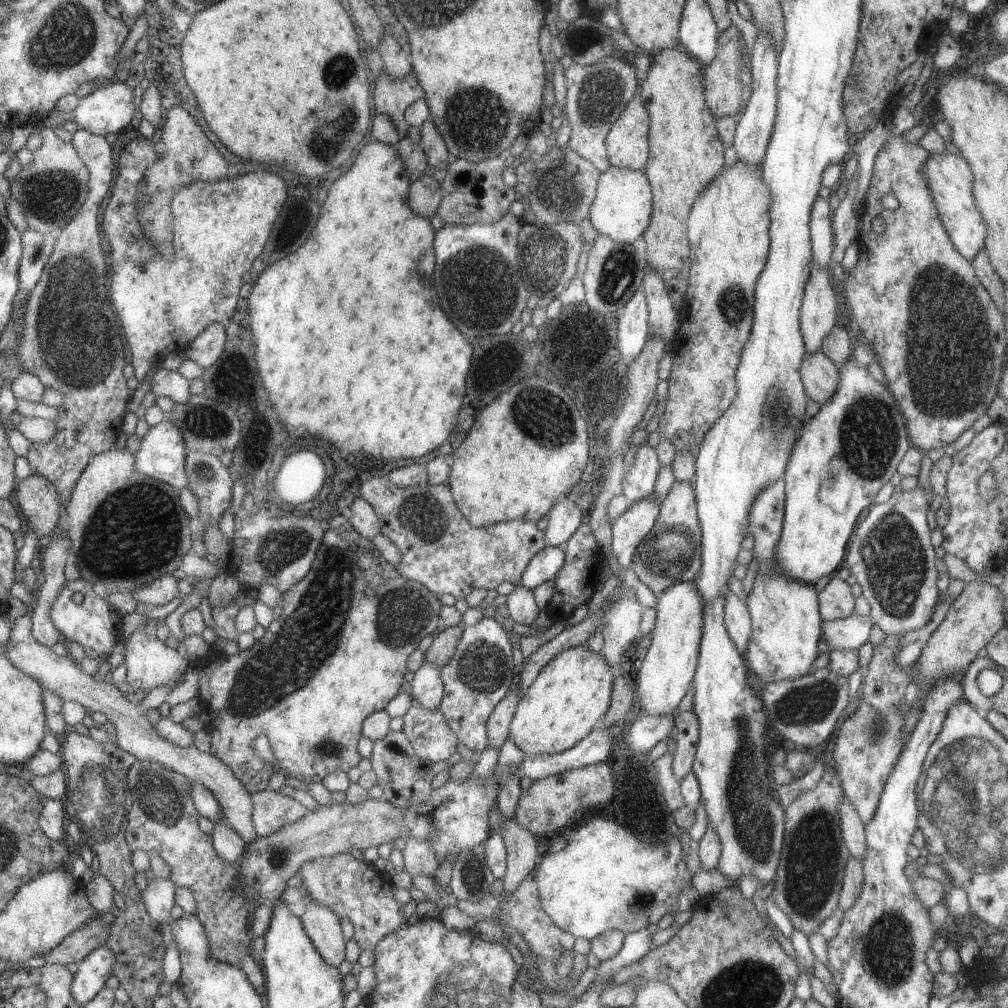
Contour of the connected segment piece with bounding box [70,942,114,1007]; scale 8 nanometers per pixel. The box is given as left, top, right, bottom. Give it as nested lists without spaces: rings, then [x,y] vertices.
[[[105,942],[88,952],[77,963],[76,973],[72,976],[70,993],[80,1007],[105,987],[105,980],[111,975],[113,961],[113,953],[107,948]]]

